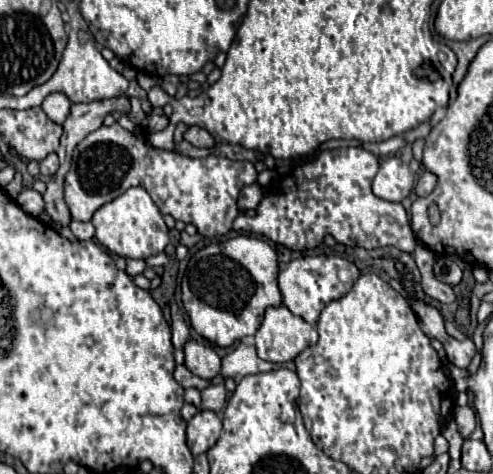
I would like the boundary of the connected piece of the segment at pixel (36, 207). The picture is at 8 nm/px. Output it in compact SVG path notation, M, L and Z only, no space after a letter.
M24 188L24 190L18 194L16 202L18 202L18 206L20 206L26 214L30 214L30 216L38 216L38 214L44 210L42 196L40 196L36 190L32 190L32 188Z

